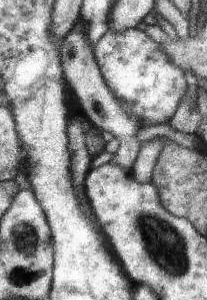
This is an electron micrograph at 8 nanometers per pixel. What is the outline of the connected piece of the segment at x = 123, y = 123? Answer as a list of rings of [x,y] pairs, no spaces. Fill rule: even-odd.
[[[83,20],[76,28],[63,40],[61,44],[63,54],[63,65],[73,86],[75,101],[79,108],[86,112],[89,120],[96,128],[103,131],[110,131],[120,140],[120,149],[114,154],[112,163],[123,166],[127,169],[134,169],[139,159],[144,143],[138,140],[140,124],[136,122],[132,115],[128,114],[117,94],[107,83],[102,69],[95,58],[94,48],[91,46],[87,34],[84,31]]]

